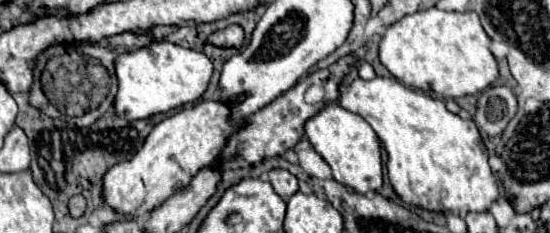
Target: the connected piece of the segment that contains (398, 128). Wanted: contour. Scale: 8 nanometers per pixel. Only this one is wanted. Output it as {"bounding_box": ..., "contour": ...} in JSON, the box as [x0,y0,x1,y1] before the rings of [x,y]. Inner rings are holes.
{"bounding_box":[337,76,497,216],"contour":[[[375,76],[373,80],[355,78],[351,84],[339,86],[337,104],[353,114],[359,114],[377,132],[385,152],[387,152],[387,172],[395,192],[413,206],[421,206],[435,212],[453,210],[459,216],[467,212],[483,212],[497,198],[497,184],[487,162],[487,148],[479,136],[473,120],[461,120],[445,108],[445,102],[433,98],[431,94],[417,92],[409,86],[399,84],[395,78]]]}

